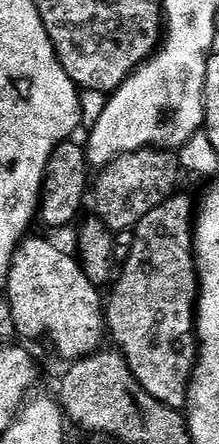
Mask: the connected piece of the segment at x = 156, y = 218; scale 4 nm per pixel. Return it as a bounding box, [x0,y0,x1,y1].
[106,195,198,410]

